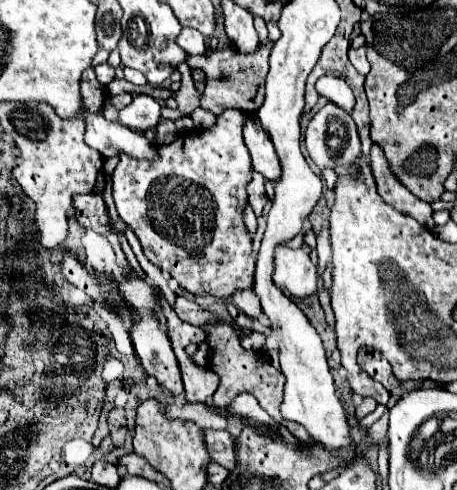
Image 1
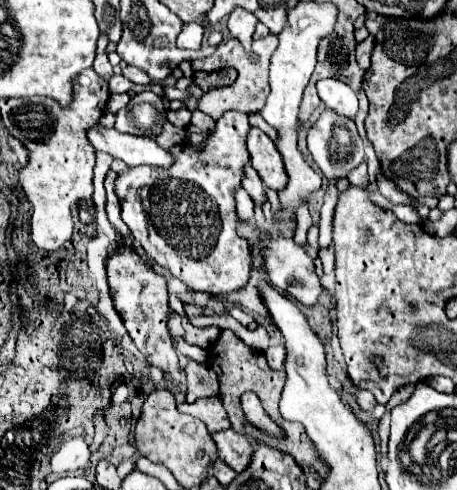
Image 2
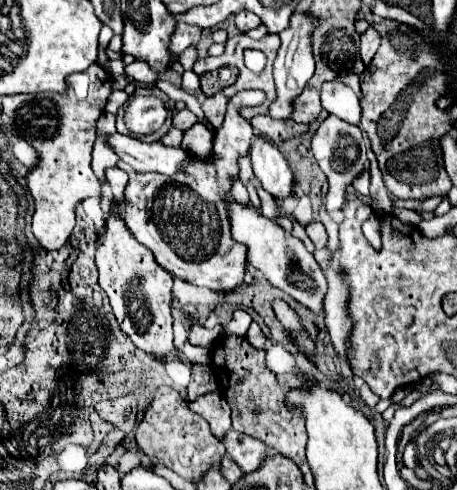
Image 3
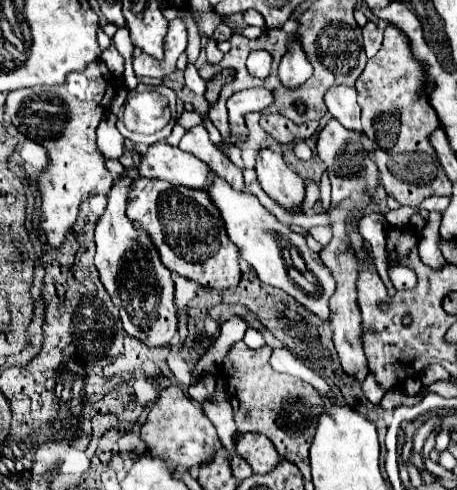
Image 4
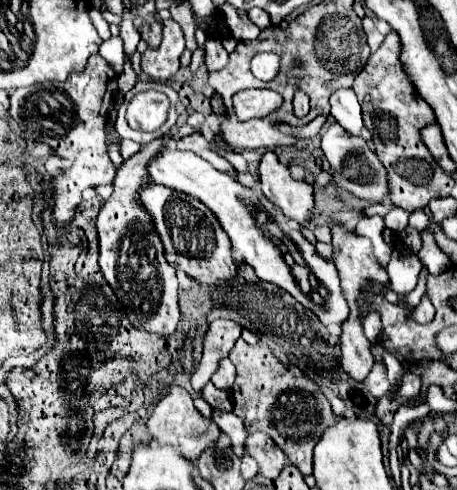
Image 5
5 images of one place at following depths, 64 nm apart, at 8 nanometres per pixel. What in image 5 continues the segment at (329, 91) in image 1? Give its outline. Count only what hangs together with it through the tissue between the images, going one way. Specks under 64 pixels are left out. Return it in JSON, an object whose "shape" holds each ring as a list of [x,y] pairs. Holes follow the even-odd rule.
{"shape":[[[338,90],[330,96],[330,106],[332,106],[332,116],[334,120],[352,136],[360,136],[364,140],[370,140],[372,134],[362,122],[362,112],[360,112],[360,102],[352,90]]]}

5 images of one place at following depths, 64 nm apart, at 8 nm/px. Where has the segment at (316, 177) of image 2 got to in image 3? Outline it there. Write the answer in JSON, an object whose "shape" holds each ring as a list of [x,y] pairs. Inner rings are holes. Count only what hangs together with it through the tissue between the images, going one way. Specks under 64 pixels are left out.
{"shape":[[[292,14],[290,26],[280,34],[282,46],[274,62],[274,82],[276,82],[278,98],[270,106],[270,112],[268,112],[268,116],[272,118],[290,118],[292,100],[302,92],[302,88],[314,76],[314,56],[312,56],[312,46],[310,46],[310,36],[312,36],[314,26],[316,22],[308,14]]]}

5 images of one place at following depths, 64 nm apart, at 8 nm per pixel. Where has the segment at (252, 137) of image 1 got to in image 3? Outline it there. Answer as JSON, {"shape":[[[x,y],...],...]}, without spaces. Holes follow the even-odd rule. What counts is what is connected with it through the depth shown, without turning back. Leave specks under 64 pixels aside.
{"shape":[[[256,136],[250,144],[250,158],[254,174],[268,194],[274,198],[288,198],[294,194],[294,174],[274,142]]]}

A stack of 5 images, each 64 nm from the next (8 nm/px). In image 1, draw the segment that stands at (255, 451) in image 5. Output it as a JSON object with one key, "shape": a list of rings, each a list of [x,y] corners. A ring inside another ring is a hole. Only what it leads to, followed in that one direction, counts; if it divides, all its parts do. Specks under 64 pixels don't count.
{"shape":[[[204,430],[210,458],[228,470],[236,468],[236,438],[228,430]]]}

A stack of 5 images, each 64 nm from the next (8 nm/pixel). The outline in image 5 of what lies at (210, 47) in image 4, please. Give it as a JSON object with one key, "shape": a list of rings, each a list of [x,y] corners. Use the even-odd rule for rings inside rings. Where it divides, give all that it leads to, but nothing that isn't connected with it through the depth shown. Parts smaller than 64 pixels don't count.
{"shape":[[[212,36],[212,40],[206,40],[204,48],[206,48],[206,70],[208,70],[208,74],[212,74],[212,72],[224,68],[224,64],[228,64],[228,52],[224,50],[220,38]]]}

